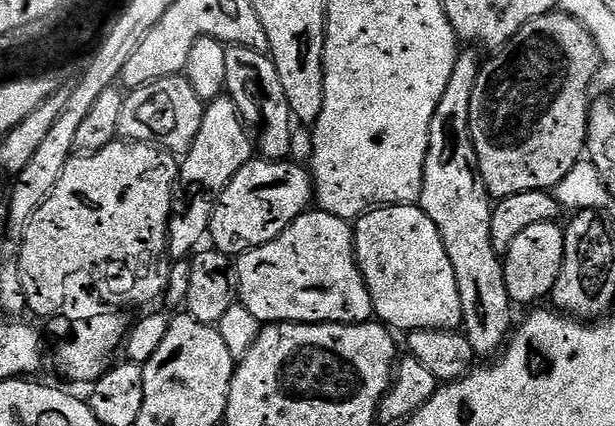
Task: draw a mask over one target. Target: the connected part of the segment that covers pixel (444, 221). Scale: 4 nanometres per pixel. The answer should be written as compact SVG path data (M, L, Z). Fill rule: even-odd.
M473 46L458 51L455 70L451 70L451 79L447 81L447 90L443 90L443 98L439 98L439 106L435 106L435 118L431 118L429 127L429 149L423 170L423 186L419 207L425 211L427 218L435 222L439 234L443 238L443 246L447 250L447 258L451 258L451 270L455 270L455 282L459 286L459 302L463 302L463 318L461 323L467 342L475 350L478 358L493 358L506 347L507 341L514 331L515 305L507 294L505 281L505 265L502 257L491 242L491 214L494 201L487 186L483 182L483 174L479 170L479 158L475 154L475 142L471 138L469 123L471 122L471 94L475 94L475 82L479 82L479 74L483 63L477 57L478 49Z

